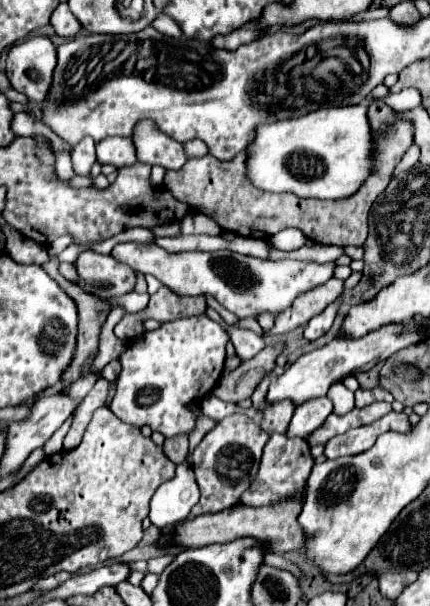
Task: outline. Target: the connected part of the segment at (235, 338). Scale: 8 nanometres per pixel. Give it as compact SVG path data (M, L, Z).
M207 307L207 317L221 323L222 327L227 330L231 337L231 343L233 343L236 350L238 350L238 356L242 360L248 360L258 354L264 347L265 342L262 336L253 333L251 330L238 329L228 325L215 309Z

